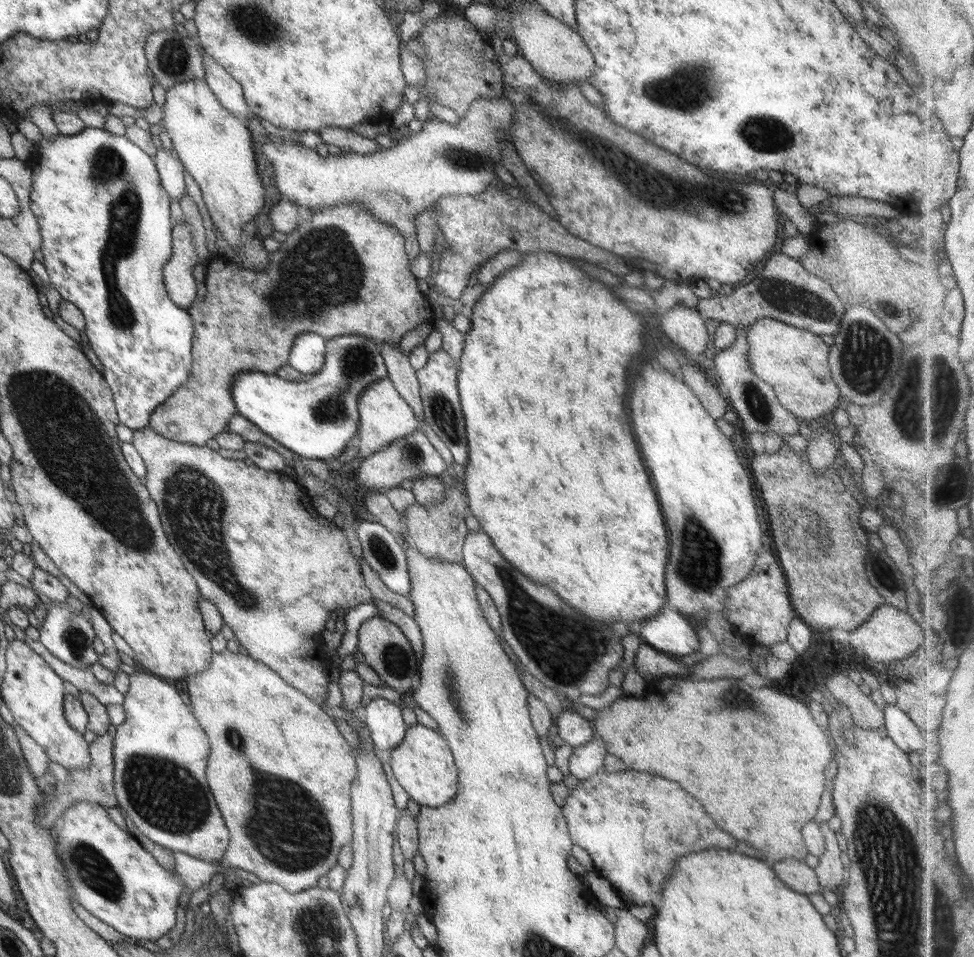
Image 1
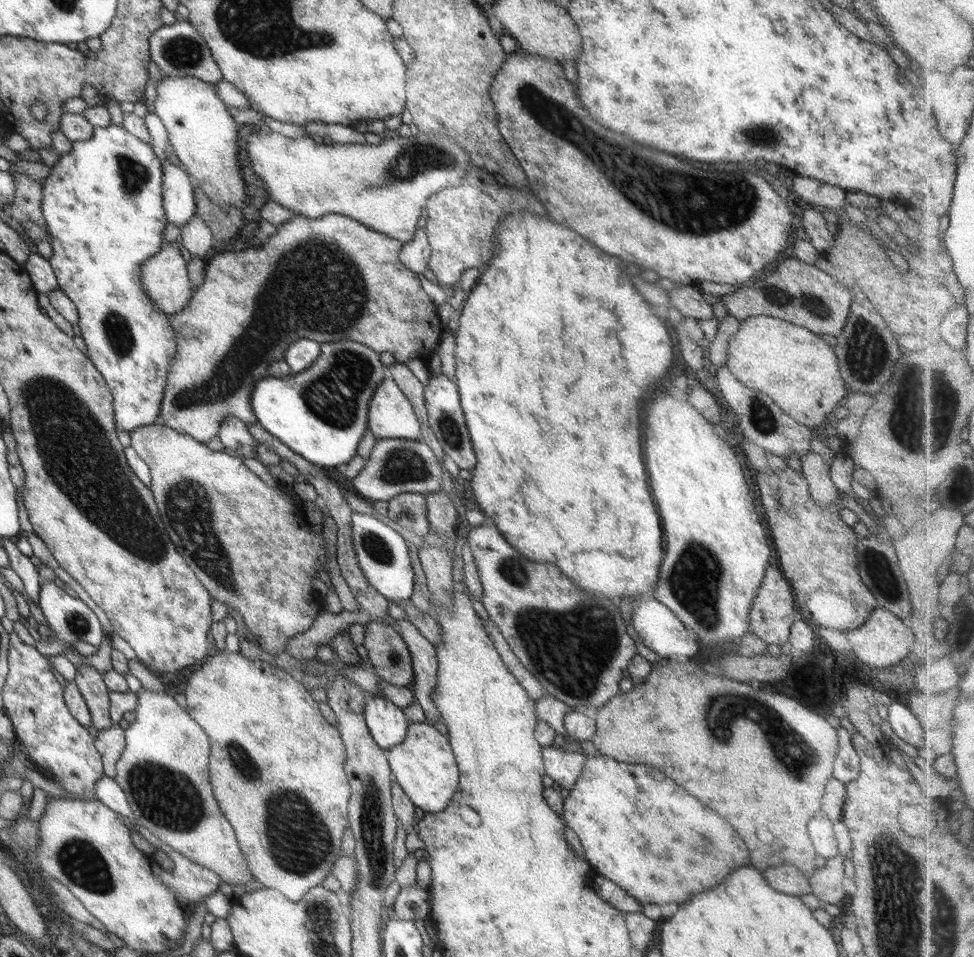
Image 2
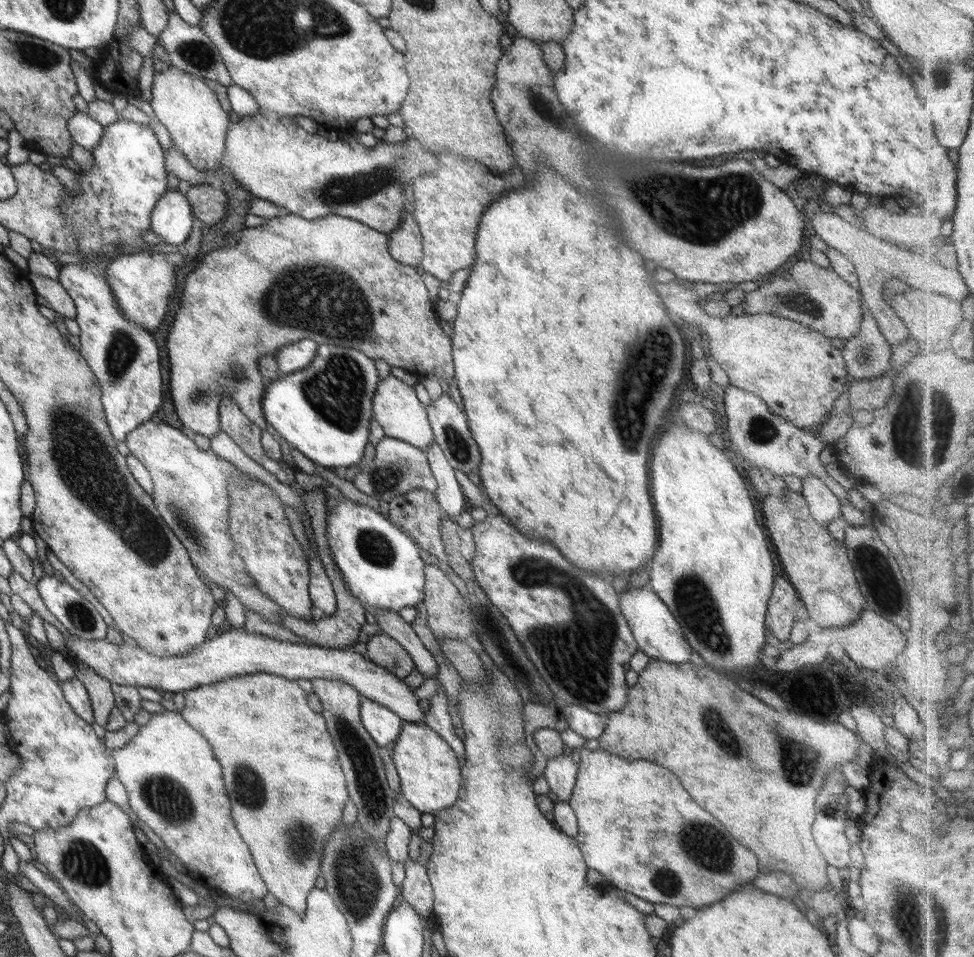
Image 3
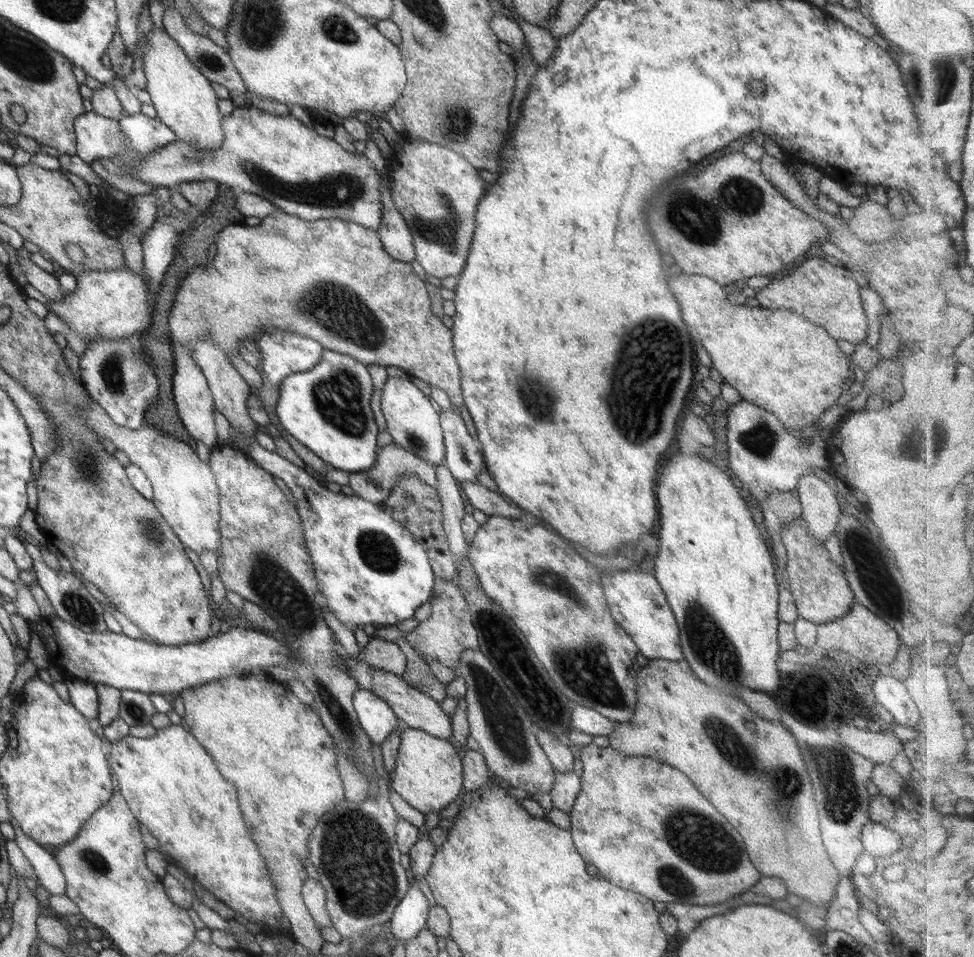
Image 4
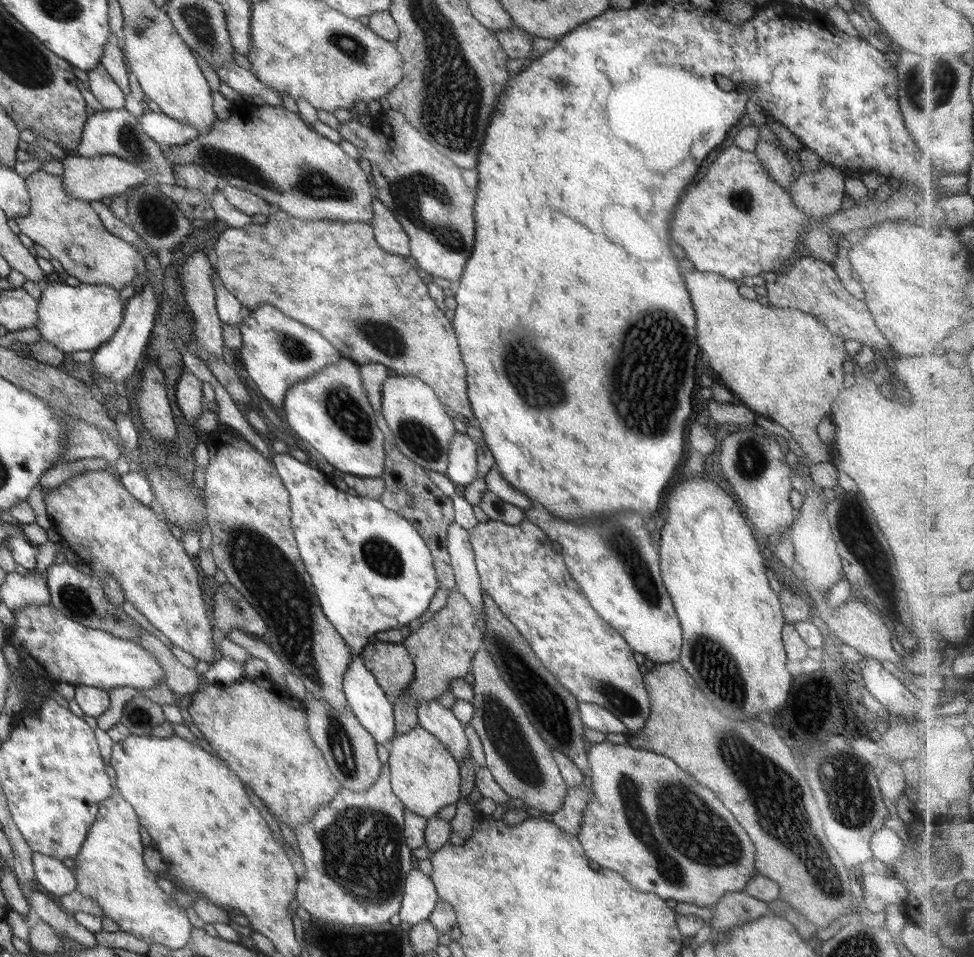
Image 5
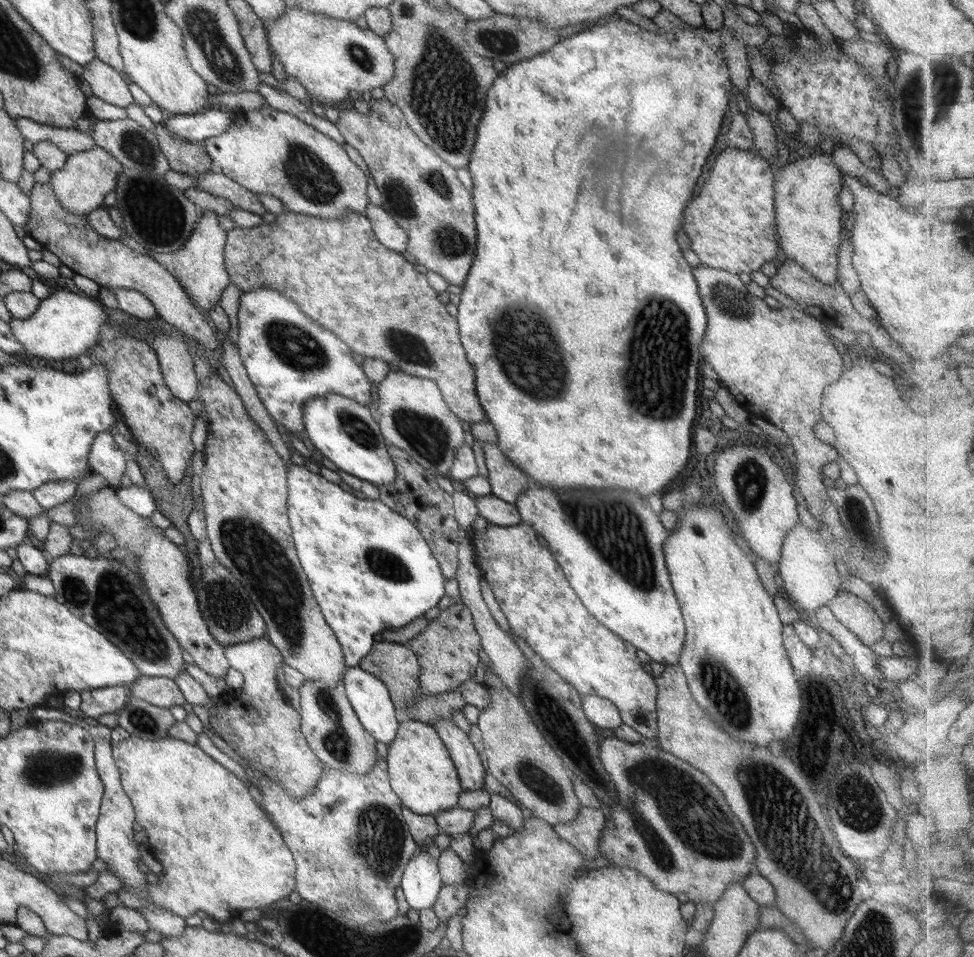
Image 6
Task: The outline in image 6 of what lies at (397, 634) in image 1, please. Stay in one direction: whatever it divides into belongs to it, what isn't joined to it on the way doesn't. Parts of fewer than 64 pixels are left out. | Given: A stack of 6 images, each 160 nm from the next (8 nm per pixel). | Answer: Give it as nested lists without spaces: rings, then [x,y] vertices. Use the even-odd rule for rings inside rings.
[[[373,642],[369,654],[361,659],[358,667],[363,672],[368,672],[371,676],[377,677],[389,693],[391,702],[394,706],[394,713],[398,721],[411,719],[417,722],[431,724],[435,719],[449,719],[450,714],[457,709],[463,711],[467,708],[463,697],[457,689],[451,692],[442,692],[424,696],[418,692],[419,665],[416,656],[405,644],[388,642]]]

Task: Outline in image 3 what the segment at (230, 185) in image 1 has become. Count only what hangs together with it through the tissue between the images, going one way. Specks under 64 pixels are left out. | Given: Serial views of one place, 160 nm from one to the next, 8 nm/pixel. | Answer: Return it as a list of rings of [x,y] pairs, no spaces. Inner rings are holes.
[[[173,67],[153,73],[149,104],[158,122],[168,130],[173,148],[185,157],[185,161],[198,170],[220,168],[226,150],[229,116],[200,77]]]

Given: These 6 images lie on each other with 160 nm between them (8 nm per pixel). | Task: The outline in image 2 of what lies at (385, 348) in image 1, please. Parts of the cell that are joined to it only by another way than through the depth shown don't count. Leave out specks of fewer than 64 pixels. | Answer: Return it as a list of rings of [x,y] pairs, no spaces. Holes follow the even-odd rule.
[[[395,361],[393,364],[389,364],[388,371],[393,379],[393,383],[401,390],[405,399],[407,399],[412,406],[421,430],[420,440],[425,441],[425,444],[430,446],[430,449],[442,466],[442,456],[444,452],[428,426],[424,405],[424,387],[415,379],[415,376],[411,374],[404,364]]]

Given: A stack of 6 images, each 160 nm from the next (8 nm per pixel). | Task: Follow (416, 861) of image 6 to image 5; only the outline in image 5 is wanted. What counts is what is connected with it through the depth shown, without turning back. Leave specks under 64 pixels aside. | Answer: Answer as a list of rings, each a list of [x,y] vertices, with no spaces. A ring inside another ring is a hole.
[[[416,867],[407,872],[402,892],[402,904],[397,916],[400,922],[410,927],[426,920],[439,900],[431,878]]]

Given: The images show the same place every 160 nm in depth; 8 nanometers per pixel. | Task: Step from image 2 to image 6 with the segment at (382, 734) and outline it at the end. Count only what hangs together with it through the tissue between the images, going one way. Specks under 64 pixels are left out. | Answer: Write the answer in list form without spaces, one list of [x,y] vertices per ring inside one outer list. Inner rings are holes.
[[[358,666],[344,669],[342,685],[344,686],[344,693],[362,727],[377,742],[388,745],[398,732],[399,721],[395,716],[394,706],[385,685],[377,677],[371,676],[368,672],[363,672]]]

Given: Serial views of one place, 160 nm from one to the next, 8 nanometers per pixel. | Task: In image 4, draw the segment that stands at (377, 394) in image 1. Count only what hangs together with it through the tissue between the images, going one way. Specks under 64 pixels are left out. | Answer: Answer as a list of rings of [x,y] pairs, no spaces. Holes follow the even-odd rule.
[[[389,377],[381,390],[380,409],[385,430],[393,443],[415,453],[421,460],[433,466],[443,463],[443,432],[439,425],[439,414],[431,407],[430,400],[410,381]]]

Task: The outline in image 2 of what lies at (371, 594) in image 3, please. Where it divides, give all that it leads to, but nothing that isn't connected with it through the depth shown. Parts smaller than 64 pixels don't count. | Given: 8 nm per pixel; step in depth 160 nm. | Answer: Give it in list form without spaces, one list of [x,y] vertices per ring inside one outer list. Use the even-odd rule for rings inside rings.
[[[353,512],[350,518],[351,538],[358,567],[369,584],[388,601],[408,599],[413,592],[414,576],[407,547],[402,535],[379,521],[378,516]]]

